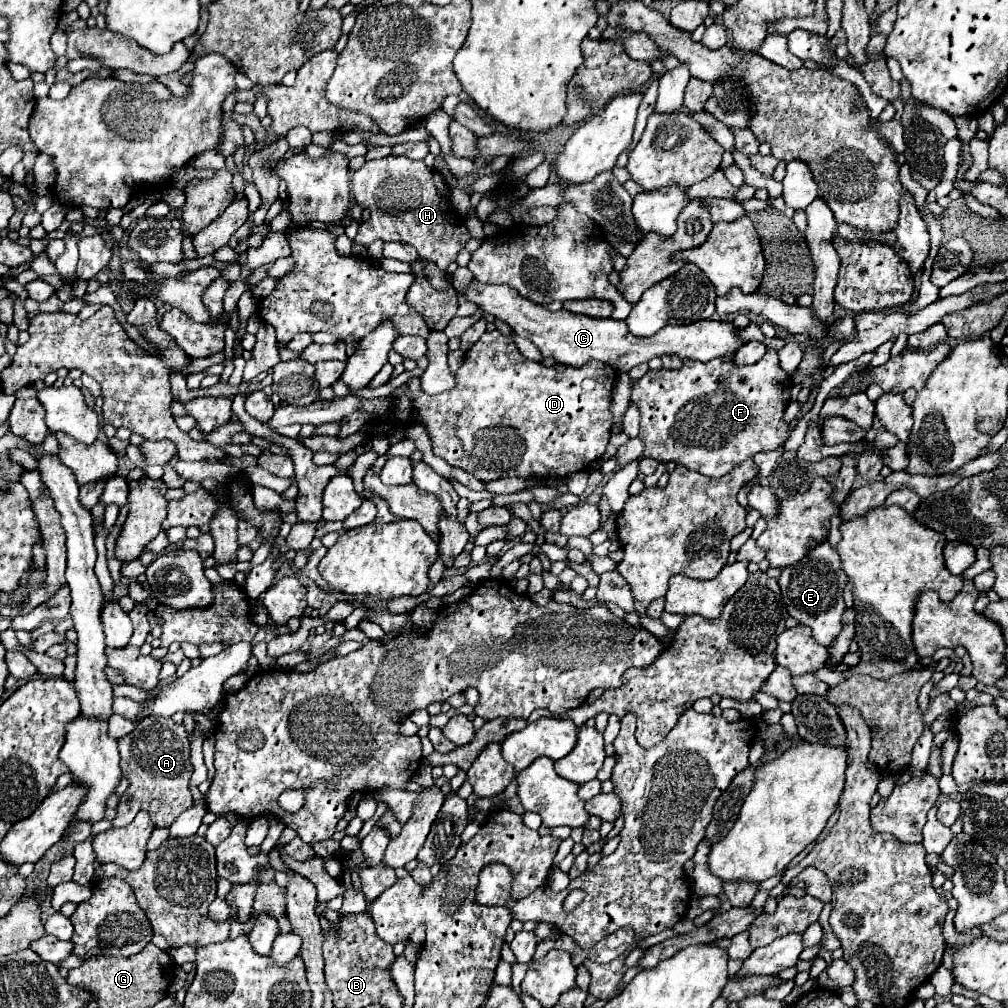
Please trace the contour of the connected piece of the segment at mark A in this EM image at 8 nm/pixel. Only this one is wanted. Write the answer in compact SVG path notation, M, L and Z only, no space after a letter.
M147 716L137 722L135 730L119 740L121 774L129 780L129 788L119 798L117 818L113 826L127 826L139 810L147 810L157 828L171 826L173 820L193 806L189 780L193 766L189 762L189 734L185 726L177 726L171 718Z

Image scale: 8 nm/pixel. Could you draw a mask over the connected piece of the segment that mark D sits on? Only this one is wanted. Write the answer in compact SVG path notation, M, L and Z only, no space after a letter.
M493 330L493 332L485 332L481 336L481 340L465 352L465 360L461 364L461 368L455 372L455 388L445 392L445 394L437 394L437 396L431 396L431 394L425 394L421 392L417 398L415 394L409 392L409 384L403 384L399 388L395 388L389 398L397 400L401 396L409 396L411 404L413 404L413 412L409 416L409 420L406 423L397 419L393 413L379 416L371 421L370 430L359 431L363 436L369 435L387 435L395 427L400 425L408 426L409 424L423 424L431 436L431 444L433 444L433 452L437 456L441 456L443 460L447 460L447 464L451 464L453 468L463 468L467 472L471 472L477 480L481 482L491 482L491 480L497 480L497 478L509 478L509 476L523 476L523 478L563 478L563 476L569 476L573 472L581 472L585 470L589 464L597 462L605 448L607 448L607 442L609 442L609 436L611 436L611 412L609 412L609 406L611 406L611 390L613 390L613 384L615 384L615 370L603 362L587 362L587 366L581 366L581 368L573 368L573 366L565 366L565 364L555 364L551 368L539 364L539 362L533 362L533 360L527 360L525 356L521 356L521 352L517 350L515 342L511 336L503 336L499 334L499 330Z

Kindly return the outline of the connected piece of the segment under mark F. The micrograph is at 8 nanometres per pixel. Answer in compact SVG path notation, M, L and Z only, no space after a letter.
M767 350L765 356L757 364L751 364L751 366L733 366L733 358L715 358L715 360L707 362L707 364L701 364L701 362L683 362L683 366L679 370L667 370L667 368L649 370L643 378L639 378L639 380L633 382L633 392L631 392L631 400L639 406L639 414L641 414L641 432L639 432L639 438L645 444L645 450L643 450L641 458L653 458L657 462L675 462L675 464L681 464L681 466L685 466L689 470L695 470L695 472L703 474L703 476L721 478L721 476L729 474L729 470L733 470L745 458L751 458L757 452L775 450L777 446L781 446L789 438L789 424L783 422L783 412L785 412L787 404L789 404L789 392L791 392L791 376L785 370L781 370L775 350Z

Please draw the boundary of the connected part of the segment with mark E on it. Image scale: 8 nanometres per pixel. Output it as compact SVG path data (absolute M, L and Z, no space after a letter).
M827 540L809 550L809 554L805 554L805 560L807 562L797 562L793 566L783 568L779 576L783 602L793 618L797 618L801 624L813 630L813 638L819 644L831 646L833 638L841 630L841 614L845 612L843 590L847 584L847 576L841 568L839 556L835 554L835 550Z

